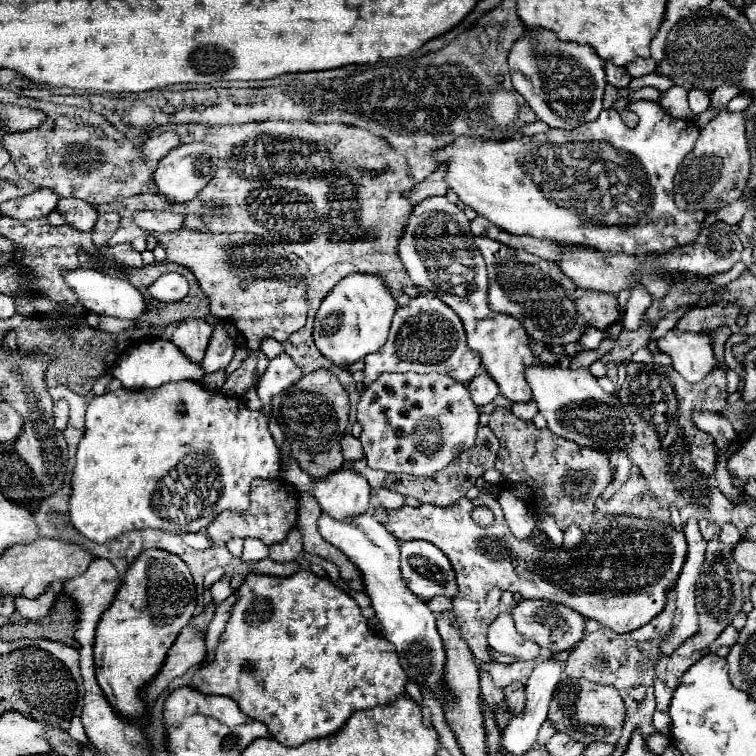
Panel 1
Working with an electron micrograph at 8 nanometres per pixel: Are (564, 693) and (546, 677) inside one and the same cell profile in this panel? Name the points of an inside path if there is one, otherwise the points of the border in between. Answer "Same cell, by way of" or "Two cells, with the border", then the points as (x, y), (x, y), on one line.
Two cells, with the border (548, 721), (547, 716), (552, 695), (554, 694), (556, 685), (558, 685), (560, 679), (562, 679), (563, 676), (565, 676)

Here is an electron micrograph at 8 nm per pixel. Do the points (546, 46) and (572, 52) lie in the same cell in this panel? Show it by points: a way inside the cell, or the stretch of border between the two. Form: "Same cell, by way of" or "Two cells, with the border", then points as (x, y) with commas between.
Same cell, by way of (559, 53)

